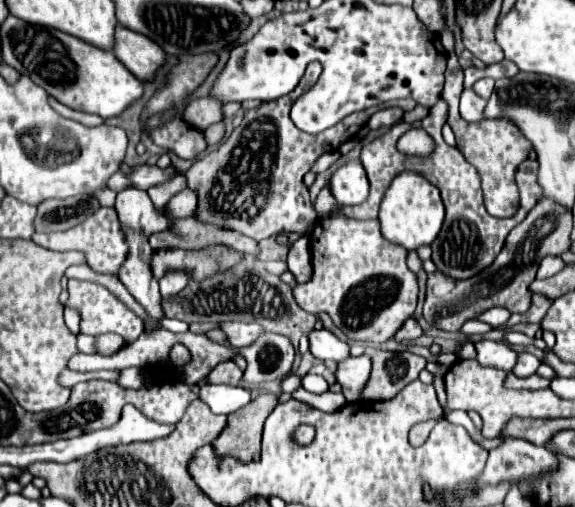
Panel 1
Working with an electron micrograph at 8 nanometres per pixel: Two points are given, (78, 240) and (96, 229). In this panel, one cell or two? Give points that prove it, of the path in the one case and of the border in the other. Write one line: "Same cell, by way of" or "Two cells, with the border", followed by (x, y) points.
Same cell, by way of (92, 242)

